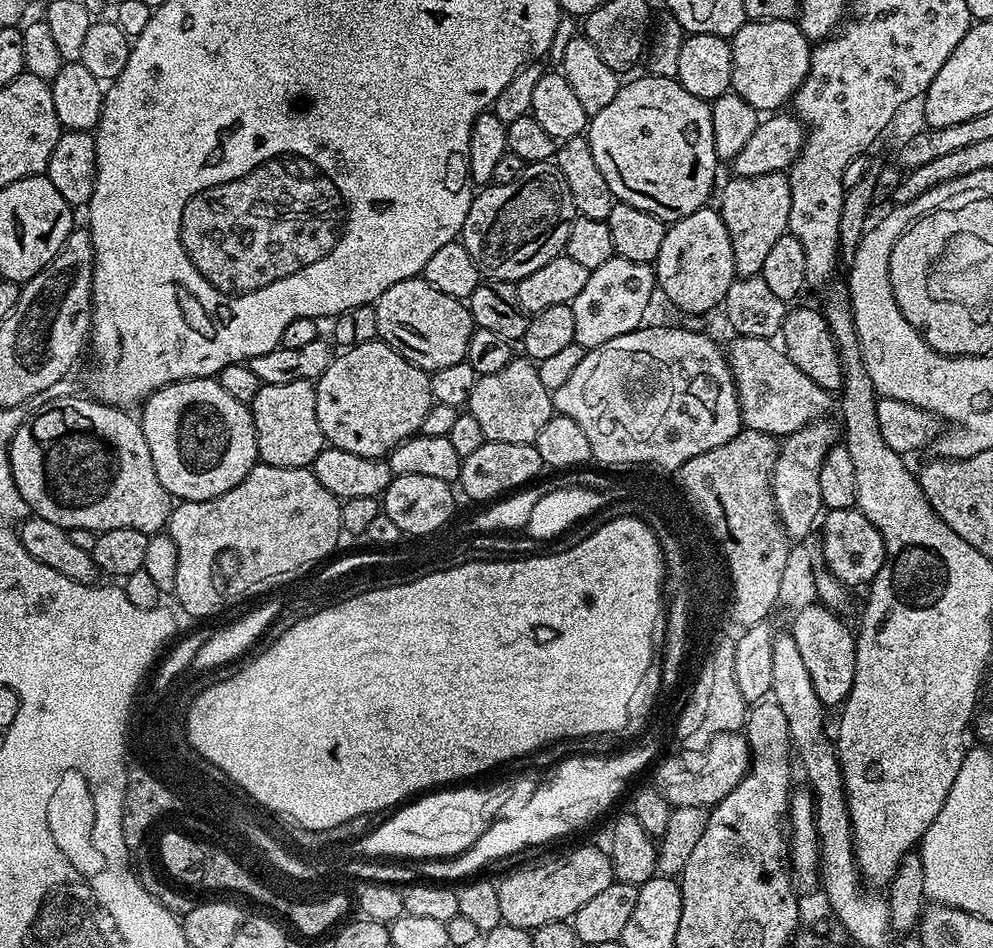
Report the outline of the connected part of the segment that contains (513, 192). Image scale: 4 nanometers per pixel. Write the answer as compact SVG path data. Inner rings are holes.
M543 160L537 164L525 164L514 182L505 185L493 182L481 187L473 195L470 214L466 214L462 243L466 250L470 250L470 258L474 258L480 268L481 277L515 282L526 278L526 274L534 274L534 270L546 266L550 258L564 252L570 238L570 226L577 215L574 202L570 198L570 186L566 186L566 178L562 178L562 170L558 170L555 162Z

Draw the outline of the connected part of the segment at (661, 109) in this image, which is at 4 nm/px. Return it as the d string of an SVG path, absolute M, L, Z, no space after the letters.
M643 75L621 83L614 102L589 119L586 138L619 203L638 206L665 222L681 220L705 207L717 187L712 110L709 101L694 98L679 80Z

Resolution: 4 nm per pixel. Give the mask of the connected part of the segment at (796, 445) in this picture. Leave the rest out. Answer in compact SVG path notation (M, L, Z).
M822 419L808 424L802 430L783 437L778 448L776 465L772 471L772 497L780 525L787 536L796 542L803 541L803 536L812 527L817 527L822 516L822 490L818 486L818 474L826 454L838 440L837 425L835 428L828 423L827 419Z

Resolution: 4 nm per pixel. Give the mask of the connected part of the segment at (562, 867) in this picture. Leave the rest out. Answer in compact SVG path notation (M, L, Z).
M603 847L572 848L545 864L520 868L498 880L498 907L502 909L504 923L531 930L546 926L546 922L571 921L573 914L582 910L582 906L590 902L590 898L595 898L612 883L612 859Z

